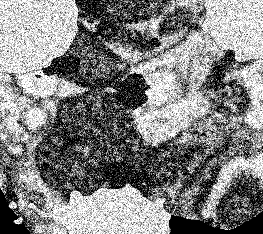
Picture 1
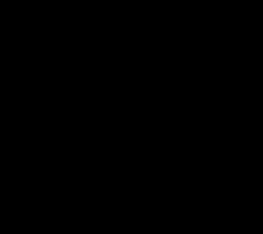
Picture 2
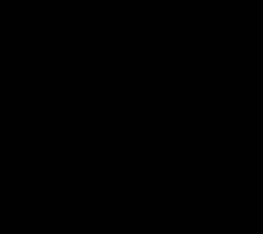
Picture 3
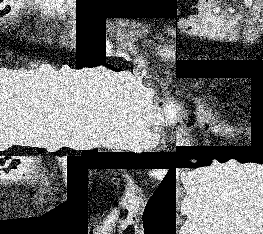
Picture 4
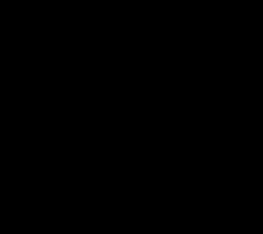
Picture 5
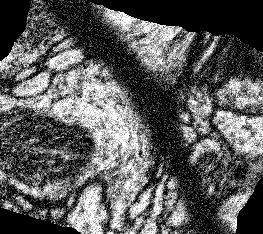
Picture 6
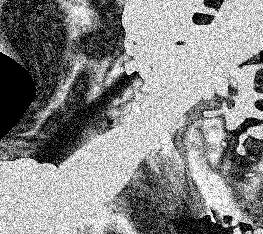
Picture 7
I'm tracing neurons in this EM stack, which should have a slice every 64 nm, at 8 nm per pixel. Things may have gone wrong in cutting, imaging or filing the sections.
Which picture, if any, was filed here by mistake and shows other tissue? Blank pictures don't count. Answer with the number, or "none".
6

